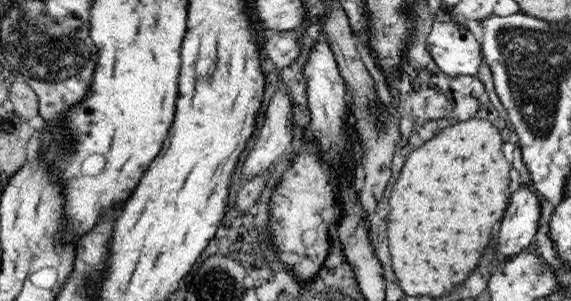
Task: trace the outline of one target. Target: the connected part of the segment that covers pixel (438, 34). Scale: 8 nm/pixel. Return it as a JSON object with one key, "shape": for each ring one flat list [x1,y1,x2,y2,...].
{"shape":[[435,21,427,46,439,70,447,75,477,75,484,60,481,47,469,29,452,21]]}

